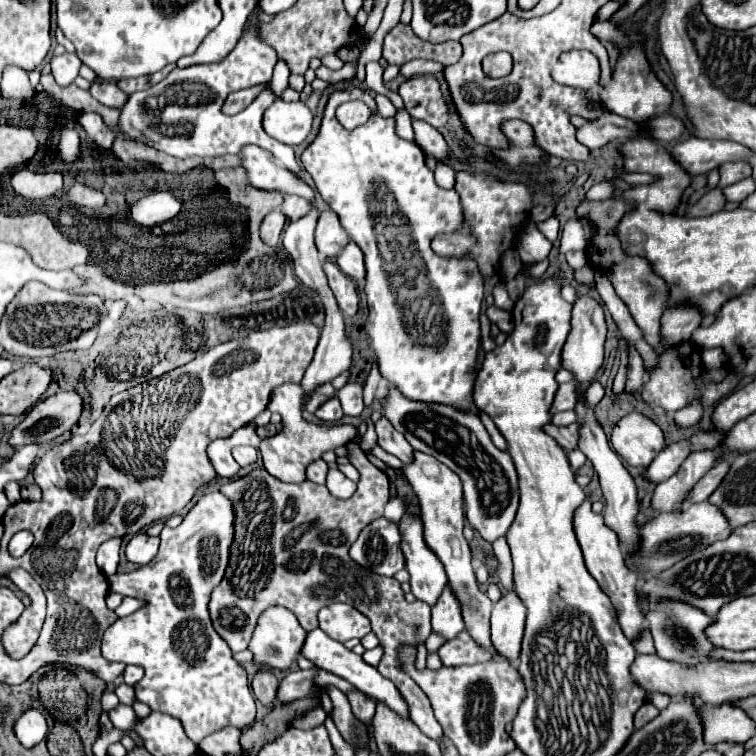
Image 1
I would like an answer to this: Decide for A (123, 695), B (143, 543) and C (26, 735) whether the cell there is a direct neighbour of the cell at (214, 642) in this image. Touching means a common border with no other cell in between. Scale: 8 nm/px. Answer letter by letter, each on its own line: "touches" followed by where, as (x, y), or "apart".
A: touches (134, 693)
B: touches (154, 556)
C: apart

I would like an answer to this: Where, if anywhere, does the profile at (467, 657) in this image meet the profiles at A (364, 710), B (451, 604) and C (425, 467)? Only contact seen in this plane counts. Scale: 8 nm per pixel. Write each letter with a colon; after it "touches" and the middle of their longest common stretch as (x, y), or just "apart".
A: apart
B: touches (454, 637)
C: touches (477, 643)

